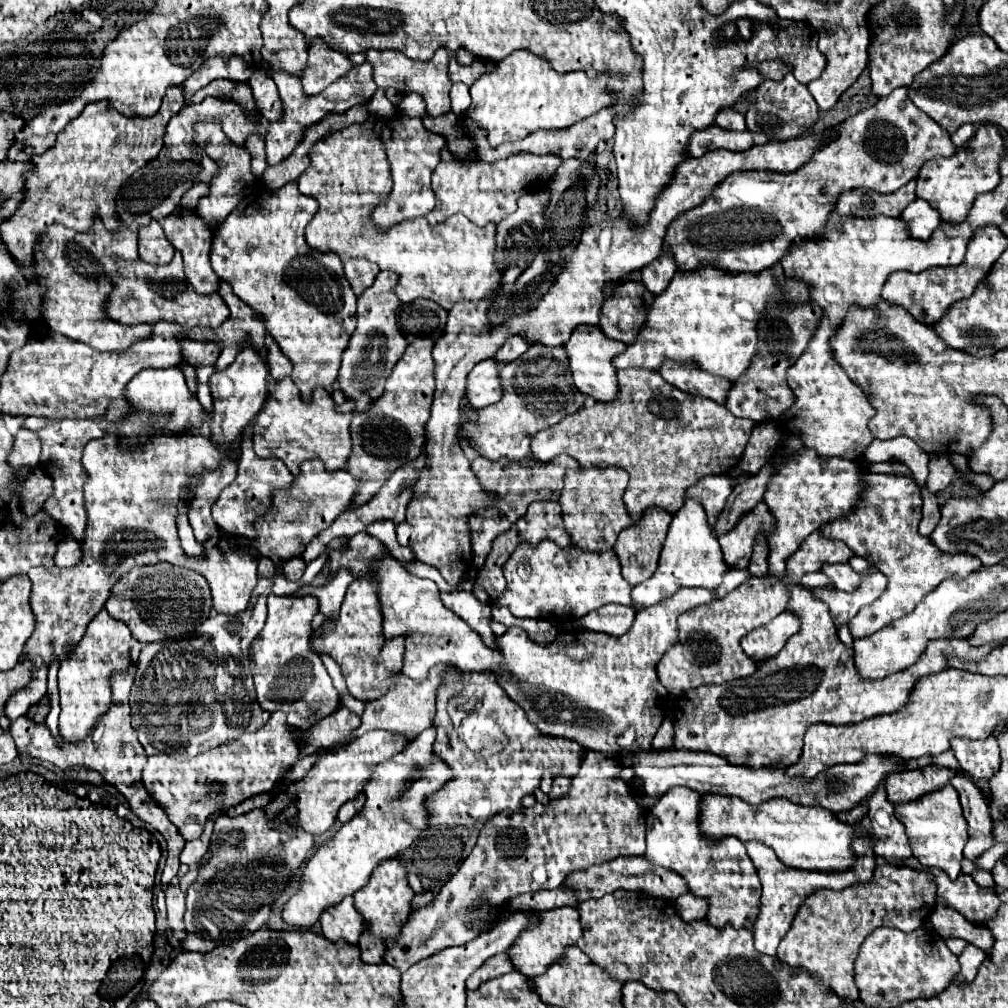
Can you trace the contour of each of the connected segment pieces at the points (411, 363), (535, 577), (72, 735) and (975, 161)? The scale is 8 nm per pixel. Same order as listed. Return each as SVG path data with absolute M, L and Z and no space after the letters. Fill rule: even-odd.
M415 339L407 345L403 359L395 365L387 379L385 393L367 413L355 413L351 421L353 451L347 461L347 471L363 485L353 495L353 507L365 505L377 495L383 483L393 475L395 469L417 459L425 443L425 423L429 419L429 407L433 403L435 379L433 379L433 339Z
M551 539L539 543L537 547L519 543L505 563L505 579L507 587L497 597L493 607L507 607L515 617L563 621L569 617L581 619L589 611L609 603L633 607L631 585L625 583L613 551L591 553L573 547L557 547Z
M101 611L97 615L97 619L93 619L89 623L87 633L81 639L81 643L77 645L77 649L73 651L73 655L69 655L69 659L61 661L61 667L59 667L59 697L61 697L59 735L63 737L65 743L79 743L85 737L89 737L89 731L93 731L93 727L97 725L101 715L105 715L109 711L109 707L111 707L111 675L129 671L129 667L133 663L133 659L129 655L129 651L131 651L129 641L131 641L131 633L129 633L127 625L121 621L115 621L107 611Z
M979 125L977 133L951 157L931 159L919 173L917 197L925 199L947 223L961 223L979 193L993 191L999 183L999 161L1005 155L1003 139L997 127Z

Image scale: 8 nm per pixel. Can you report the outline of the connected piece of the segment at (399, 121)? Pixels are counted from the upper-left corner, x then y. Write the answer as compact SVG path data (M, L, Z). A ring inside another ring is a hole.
M395 113L383 125L383 141L387 145L387 157L393 173L393 191L373 213L375 223L387 229L405 219L415 219L427 215L435 207L435 195L431 189L431 173L441 161L441 151L445 147L445 137L425 129L421 119L407 117L405 113Z

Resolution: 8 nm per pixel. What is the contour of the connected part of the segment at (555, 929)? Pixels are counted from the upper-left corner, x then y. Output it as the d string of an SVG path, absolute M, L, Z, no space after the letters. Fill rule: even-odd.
M575 907L539 911L537 915L541 915L541 925L529 927L529 931L521 931L521 935L515 939L513 947L509 947L505 951L509 955L509 961L515 967L515 971L519 971L527 977L541 975L549 965L553 965L553 961L561 959L561 955L565 955L565 949L575 945L583 933L581 925L579 925L579 913Z

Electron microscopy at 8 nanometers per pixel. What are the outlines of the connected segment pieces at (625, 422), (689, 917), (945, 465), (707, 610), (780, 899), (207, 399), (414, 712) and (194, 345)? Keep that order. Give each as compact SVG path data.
M623 369L617 371L619 393L617 399L609 403L593 403L579 409L573 415L567 415L557 425L537 433L531 439L531 459L549 463L553 457L567 453L575 457L581 467L621 467L631 475L631 495L625 495L625 505L633 521L637 521L647 507L661 507L669 513L675 513L683 501L685 491L705 475L727 475L737 463L749 441L749 435L755 427L751 419L739 419L727 407L717 405L711 399L689 395L673 385L669 385L657 371L649 369Z
M685 893L685 895L681 895L675 903L677 903L677 911L681 913L683 921L687 921L687 923L705 919L707 909L709 909L707 899L701 899L701 897L693 895L693 893Z
M931 455L927 487L933 495L941 495L949 487L953 475L955 475L955 469L945 455Z
M749 577L743 585L739 585L735 591L731 591L725 599L711 601L707 607L695 607L693 611L685 611L681 619L677 619L677 631L679 631L679 641L665 651L661 657L661 663L657 663L657 675L663 687L673 693L685 693L693 687L699 685L713 685L713 683L727 683L735 681L741 677L753 675L759 663L755 663L751 657L747 657L739 645L739 639L747 635L749 631L761 627L763 623L769 623L773 617L777 617L783 611L783 603L789 601L789 591L783 587L783 583L777 577Z
M857 839L857 843L853 843L853 851L857 851L857 863L853 863L853 867L849 867L849 871L843 871L841 875L821 875L821 871L797 871L793 867L785 867L767 845L757 841L745 843L745 847L761 879L761 907L753 931L755 931L755 947L765 955L775 955L777 945L789 931L793 915L797 913L797 907L801 907L801 901L805 901L805 895L813 895L813 891L817 889L845 889L859 881L873 879L875 855L871 847L865 843L865 839Z
M197 383L197 387L199 387L199 391L197 391L197 399L199 399L201 407L203 407L205 412L209 414L212 413L213 398L211 395L211 391L209 391L209 387L207 387L205 383Z
M439 663L437 667L433 667L429 671L429 677L423 683L413 683L413 679L401 675L401 679L397 679L397 687L391 687L391 691L387 691L385 695L381 695L379 699L373 699L369 703L365 703L365 711L361 715L361 725L355 731L355 735L363 735L367 731L375 731L375 729L383 729L383 731L391 731L391 733L399 733L405 739L413 741L421 731L425 731L427 727L431 727L433 717L435 717L435 695L437 695L437 687L443 681L445 671L449 669L447 663Z
M183 339L181 341L183 353L187 357L187 361L193 367L203 367L203 365L215 365L217 357L219 357L219 345L217 343L201 343L201 341L193 341L193 339Z

